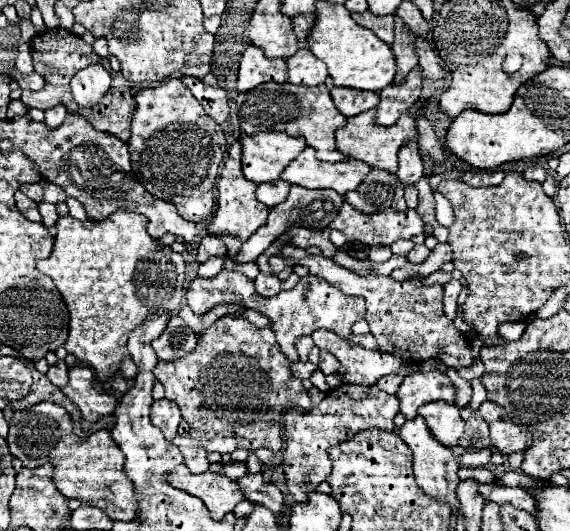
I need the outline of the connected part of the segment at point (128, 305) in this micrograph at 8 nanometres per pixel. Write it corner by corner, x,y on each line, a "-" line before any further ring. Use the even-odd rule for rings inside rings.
116,211
104,221
78,221
70,215
56,221
56,241
54,251
48,261
38,261
38,271
52,277
54,285
62,293
68,311
70,311
70,335
64,343
66,351
76,355
82,363
88,363
96,373
114,369
120,371
126,379
134,379
138,373
132,357
128,355
126,343
128,335
144,323
156,311
168,311
176,315
184,303
184,269
186,263
180,253
174,253
172,247
160,243
160,239
148,235
146,219
140,213

